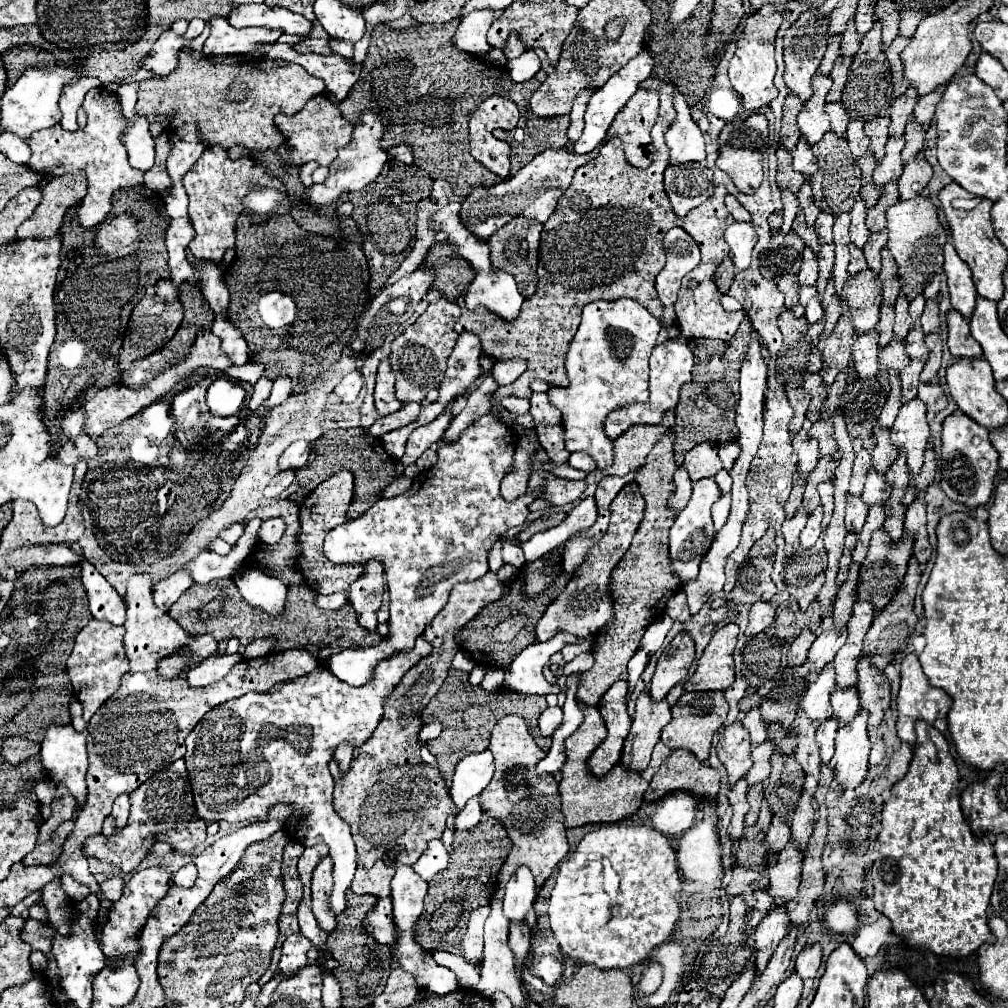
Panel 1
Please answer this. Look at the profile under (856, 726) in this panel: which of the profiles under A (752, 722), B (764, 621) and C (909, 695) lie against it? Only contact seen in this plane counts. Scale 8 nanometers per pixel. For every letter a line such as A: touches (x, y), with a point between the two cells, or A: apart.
A: apart
B: apart
C: apart

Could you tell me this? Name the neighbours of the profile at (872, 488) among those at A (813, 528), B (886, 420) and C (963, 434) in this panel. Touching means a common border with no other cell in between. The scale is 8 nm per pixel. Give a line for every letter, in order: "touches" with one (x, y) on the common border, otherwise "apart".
A: apart
B: apart
C: apart

